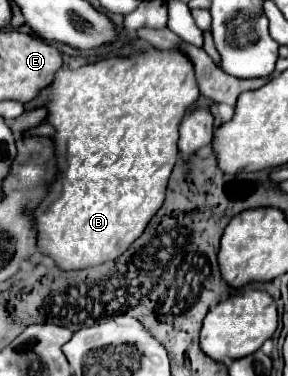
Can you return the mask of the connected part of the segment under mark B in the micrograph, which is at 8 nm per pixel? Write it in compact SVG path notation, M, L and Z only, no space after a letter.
M146 49L132 57L108 57L80 69L62 69L40 97L26 103L26 109L46 105L48 121L58 129L54 135L60 177L50 187L44 203L34 211L38 247L64 269L86 269L122 255L146 229L166 197L166 183L178 159L178 129L200 89L192 61L180 51Z

